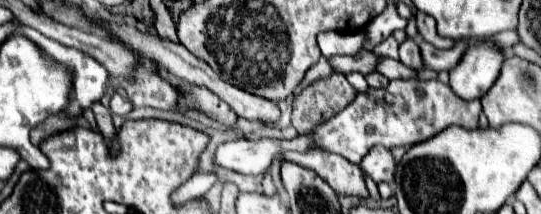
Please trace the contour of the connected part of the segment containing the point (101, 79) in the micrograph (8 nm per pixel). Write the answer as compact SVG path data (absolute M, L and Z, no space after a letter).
M21 25L21 33L31 41L35 41L37 45L41 45L41 49L45 49L45 53L49 53L51 57L57 57L59 61L73 65L77 81L75 81L75 95L65 109L67 117L81 117L95 101L101 101L101 97L107 93L109 73L97 59L85 55L83 51L57 45L57 41L49 41L47 37L41 37L41 33L25 25Z

